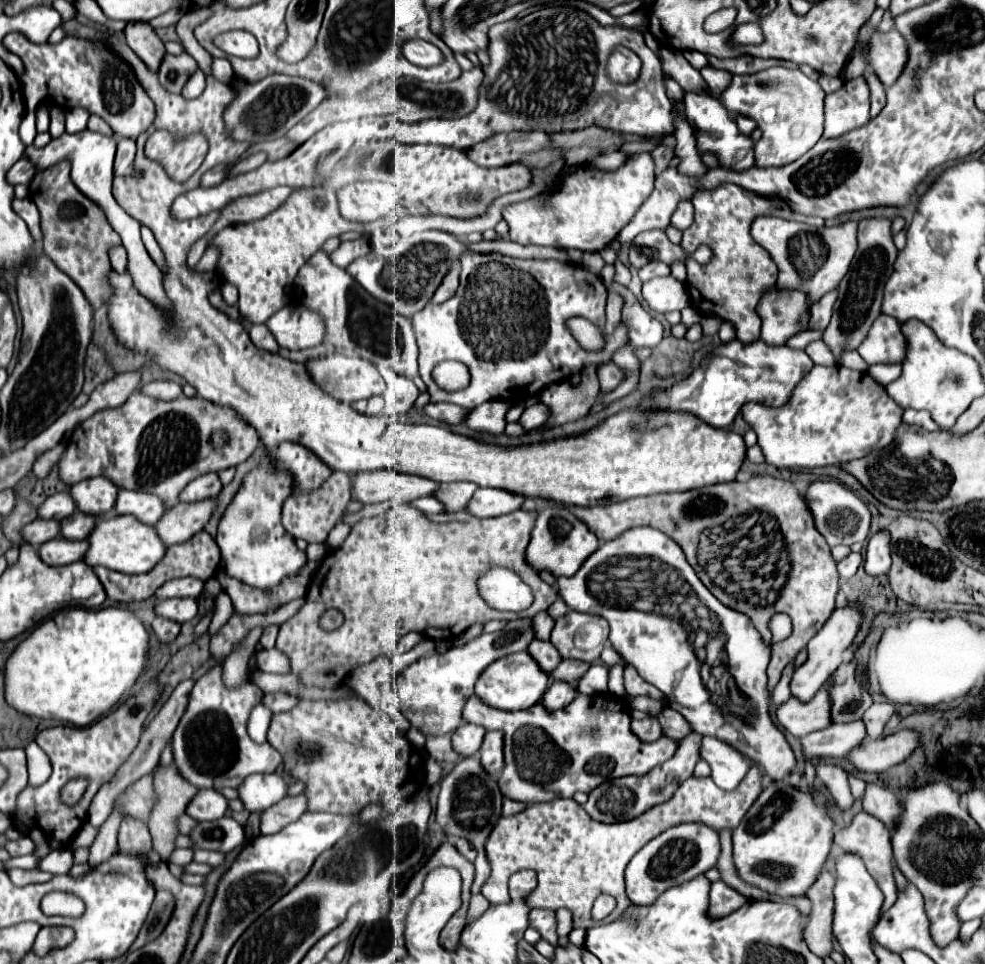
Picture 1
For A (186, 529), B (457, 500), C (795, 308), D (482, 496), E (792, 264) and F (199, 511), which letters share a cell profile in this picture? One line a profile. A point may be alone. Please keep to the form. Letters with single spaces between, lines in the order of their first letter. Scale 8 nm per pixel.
A F
B
C
D
E

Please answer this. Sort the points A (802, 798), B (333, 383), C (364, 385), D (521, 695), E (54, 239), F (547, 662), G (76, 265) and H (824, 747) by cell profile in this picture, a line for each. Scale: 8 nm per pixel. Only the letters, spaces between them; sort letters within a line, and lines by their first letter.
A
B C
D
E G
F
H

